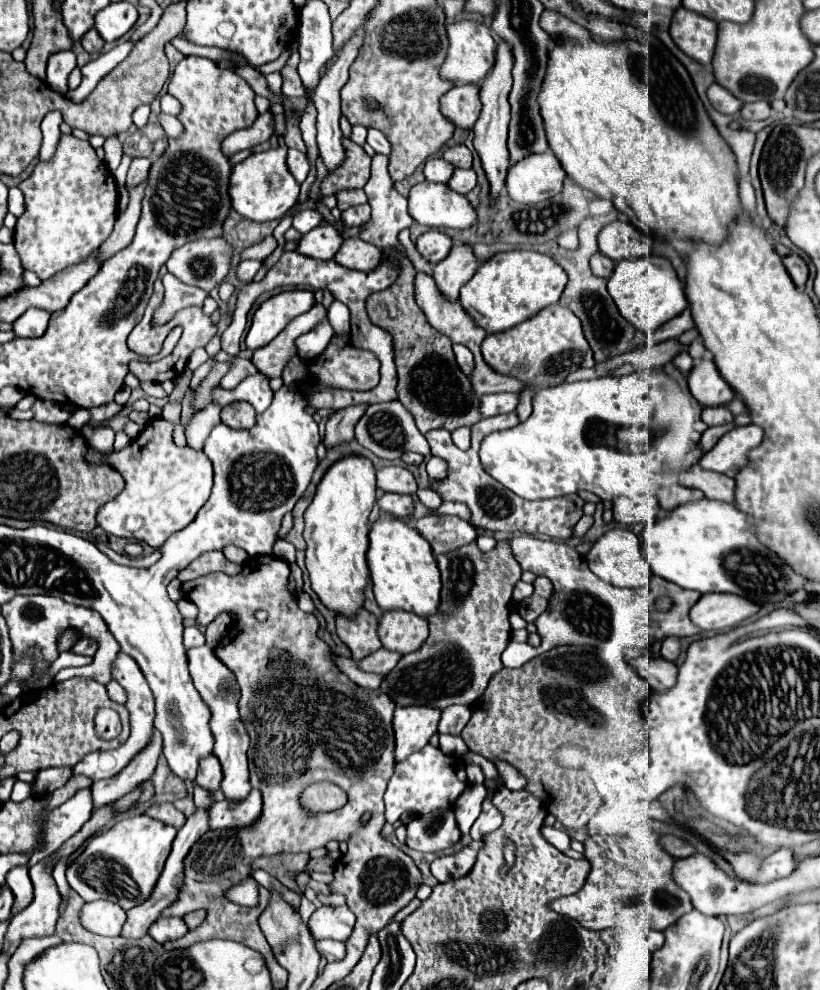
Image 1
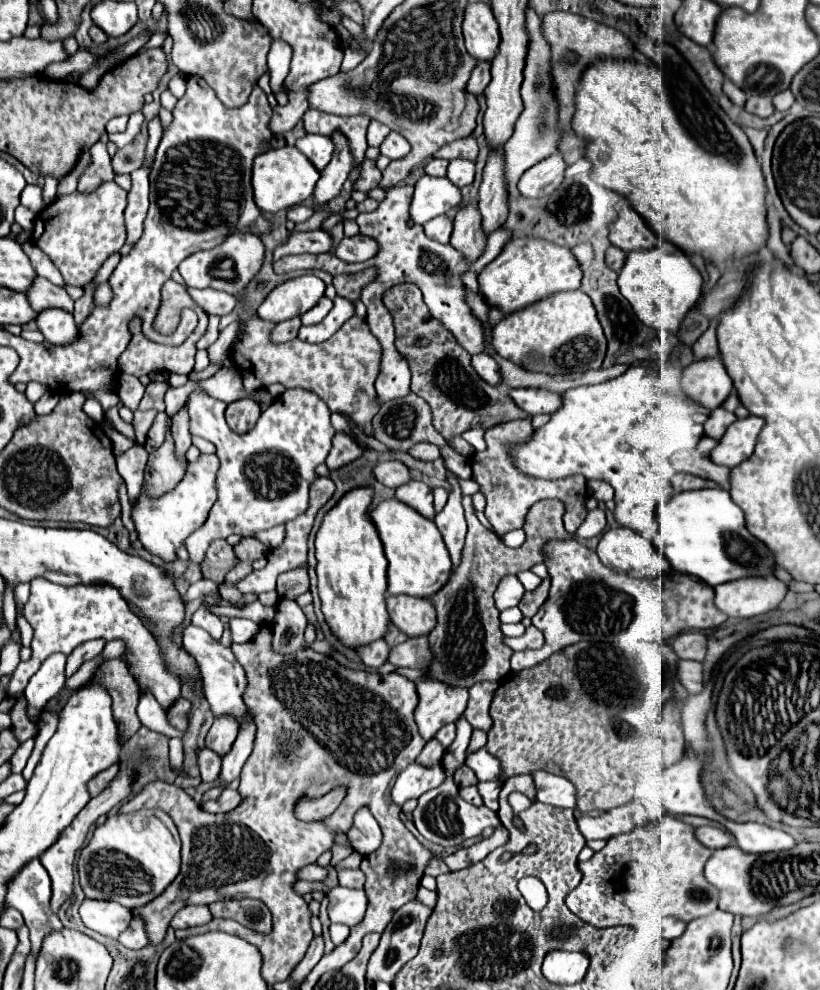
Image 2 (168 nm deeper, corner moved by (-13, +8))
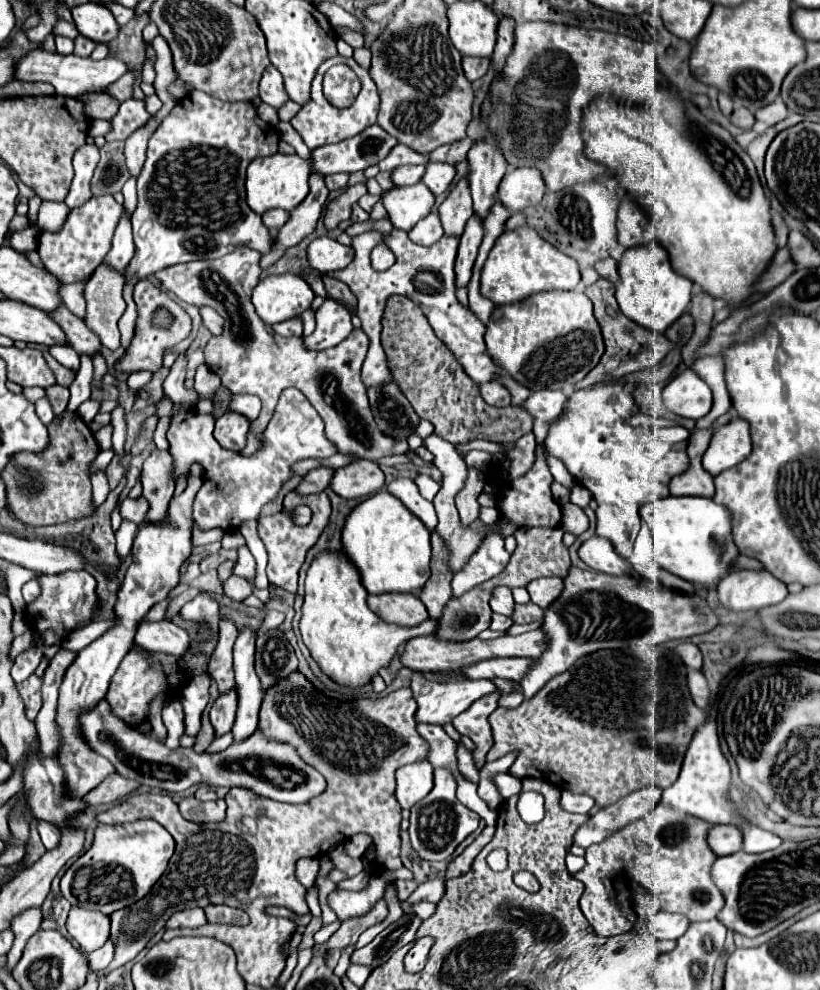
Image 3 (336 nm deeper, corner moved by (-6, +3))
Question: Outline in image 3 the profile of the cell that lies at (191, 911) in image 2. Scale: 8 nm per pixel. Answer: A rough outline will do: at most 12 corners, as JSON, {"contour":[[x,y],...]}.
{"contour":[[185,909],[169,917],[167,929],[205,925],[203,909]]}

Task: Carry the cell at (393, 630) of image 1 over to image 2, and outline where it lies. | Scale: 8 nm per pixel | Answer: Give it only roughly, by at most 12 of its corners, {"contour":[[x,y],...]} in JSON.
{"contour":[[388,596],[390,620],[406,636],[430,634],[436,610],[428,598]]}

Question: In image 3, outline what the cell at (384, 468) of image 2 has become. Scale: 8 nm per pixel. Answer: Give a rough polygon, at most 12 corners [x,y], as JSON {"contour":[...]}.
{"contour":[[365,459],[337,469],[331,489],[345,499],[385,487],[385,473]]}

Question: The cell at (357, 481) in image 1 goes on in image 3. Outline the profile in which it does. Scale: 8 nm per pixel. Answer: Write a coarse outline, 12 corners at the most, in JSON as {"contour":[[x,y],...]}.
{"contour":[[343,551],[307,569],[301,639],[337,683],[361,687],[409,637],[367,607]]}

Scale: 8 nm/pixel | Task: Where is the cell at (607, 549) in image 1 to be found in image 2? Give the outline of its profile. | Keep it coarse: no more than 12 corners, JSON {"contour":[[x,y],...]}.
{"contour":[[628,528],[606,530],[600,562],[634,578],[656,578],[666,558]]}

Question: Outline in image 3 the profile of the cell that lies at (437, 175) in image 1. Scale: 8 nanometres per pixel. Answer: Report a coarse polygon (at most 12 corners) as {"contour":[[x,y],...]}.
{"contour":[[405,165],[393,173],[395,185],[415,185],[425,165]]}

